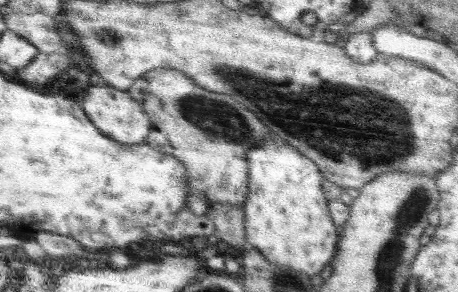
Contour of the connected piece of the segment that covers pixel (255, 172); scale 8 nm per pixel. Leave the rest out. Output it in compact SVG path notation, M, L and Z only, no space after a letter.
M277 136L259 146L259 150L249 151L249 194L243 206L245 210L245 239L249 247L257 249L271 264L279 268L317 276L335 256L340 231L334 226L328 210L322 184L322 172L309 157L297 152L297 148L281 142Z

